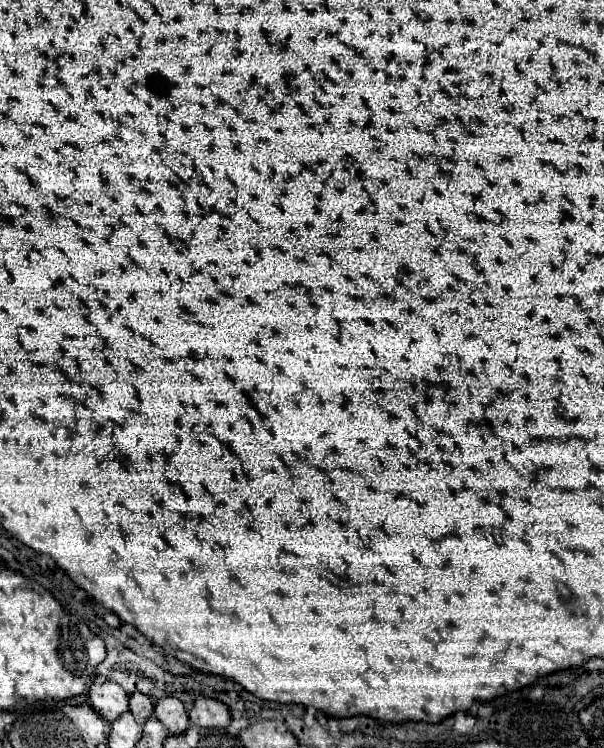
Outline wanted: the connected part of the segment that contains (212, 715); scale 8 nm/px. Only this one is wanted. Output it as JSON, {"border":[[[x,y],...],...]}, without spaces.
{"border":[[[198,697],[190,711],[190,721],[192,725],[198,725],[198,727],[224,729],[230,725],[230,709],[216,699]]]}

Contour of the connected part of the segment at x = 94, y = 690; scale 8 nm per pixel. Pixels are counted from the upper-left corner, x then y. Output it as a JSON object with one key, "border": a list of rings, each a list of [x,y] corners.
{"border":[[[104,681],[102,685],[90,687],[90,705],[104,719],[114,721],[128,711],[128,693],[114,681]]]}

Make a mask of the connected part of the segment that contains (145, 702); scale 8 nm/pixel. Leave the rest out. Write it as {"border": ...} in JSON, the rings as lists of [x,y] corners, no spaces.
{"border":[[[134,693],[134,695],[130,697],[130,713],[134,715],[134,719],[136,719],[140,725],[144,725],[144,721],[152,715],[152,711],[154,711],[154,701],[152,701],[152,697],[142,695],[142,693]]]}

